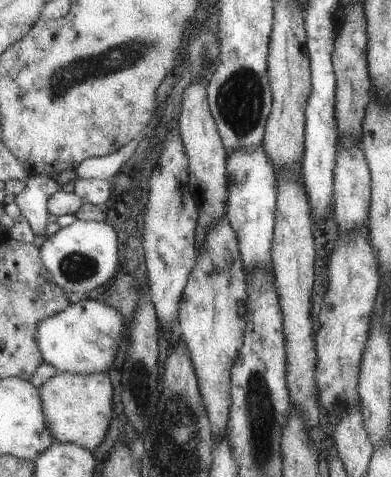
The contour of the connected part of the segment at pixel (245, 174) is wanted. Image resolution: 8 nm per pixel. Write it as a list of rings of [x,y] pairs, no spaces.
[[[259,144],[251,147],[251,150],[235,148],[227,151],[225,176],[227,190],[225,216],[237,236],[243,268],[247,271],[265,264],[272,266],[270,257],[276,204],[276,175],[271,160],[265,156],[263,146]]]

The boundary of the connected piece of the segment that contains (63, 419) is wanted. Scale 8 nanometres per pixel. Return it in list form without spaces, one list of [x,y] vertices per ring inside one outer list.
[[[56,373],[37,388],[37,396],[49,436],[57,443],[73,443],[95,454],[95,446],[103,440],[103,434],[111,418],[111,373],[73,375]]]

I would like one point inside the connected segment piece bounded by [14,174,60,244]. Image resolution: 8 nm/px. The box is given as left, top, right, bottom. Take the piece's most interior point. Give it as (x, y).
(31, 201)

